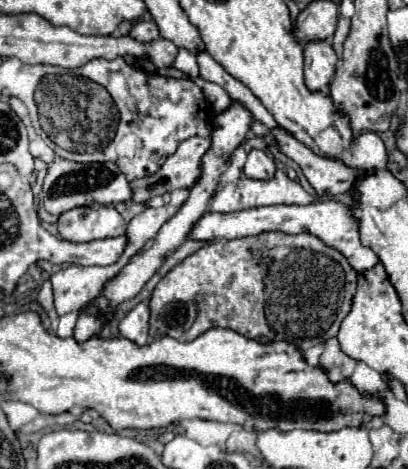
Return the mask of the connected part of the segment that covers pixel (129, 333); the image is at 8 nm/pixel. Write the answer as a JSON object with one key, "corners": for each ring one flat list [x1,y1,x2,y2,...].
{"corners":[[140,303,136,305,126,317,120,321,120,335,130,339,136,345,146,345,150,341,148,337,148,305]]}

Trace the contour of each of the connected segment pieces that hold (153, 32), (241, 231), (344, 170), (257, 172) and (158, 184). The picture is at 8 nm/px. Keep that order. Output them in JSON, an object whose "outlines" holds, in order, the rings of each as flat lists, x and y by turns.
{"outlines":[[[136,21,128,33,132,39,140,41,140,43,150,43,150,41,156,41,160,37,158,33,158,27,154,21]],[[320,199,310,205,270,205,270,207,256,207,256,209,246,209,240,213,208,213,204,215,192,229,190,237,200,239,200,241,212,241,212,239,236,239,236,237,246,237,246,235,260,235,264,231,284,231,290,235,298,233,312,233,318,239,322,239,328,247,338,249,348,263,356,271,368,271,376,263,380,263,378,255,364,247,360,241,358,233,358,219,354,217,352,207,332,201,332,199]],[[272,129,272,135,278,141,278,149,302,167,304,177,310,181,318,195,346,193,356,185,356,181,364,177,362,171,348,167,344,161,316,155,284,129]],[[252,149,246,157,244,163,244,175,246,177,256,177,256,179,264,179,264,177,272,177,272,173,276,171,274,161,260,149]],[[190,137,182,141,174,155,150,177,142,177,130,183,132,201,144,203,150,197,170,193,174,189,192,187,200,177,200,159,210,149,210,137]]]}

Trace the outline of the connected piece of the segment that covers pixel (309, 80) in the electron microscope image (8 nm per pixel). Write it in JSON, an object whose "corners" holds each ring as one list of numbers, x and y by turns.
{"corners":[[310,41,304,47,304,79,310,91,322,91,330,85,336,71,336,53,326,41]]}

